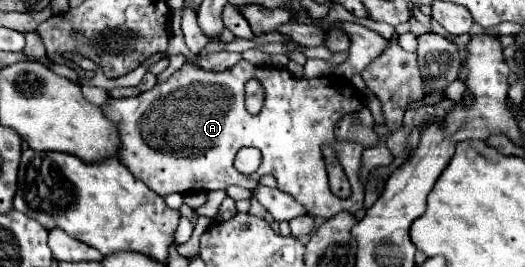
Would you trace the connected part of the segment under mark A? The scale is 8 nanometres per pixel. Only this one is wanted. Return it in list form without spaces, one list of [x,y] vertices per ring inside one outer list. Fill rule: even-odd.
[[[241,59],[237,65],[233,65],[223,73],[203,71],[193,63],[185,63],[165,83],[159,83],[153,89],[139,93],[137,97],[109,99],[101,109],[105,117],[117,123],[119,127],[121,163],[161,197],[169,193],[187,193],[187,191],[217,191],[217,189],[225,191],[229,185],[241,185],[245,189],[253,189],[259,185],[259,179],[263,175],[273,175],[279,183],[279,189],[293,195],[301,205],[305,205],[309,215],[331,219],[339,211],[357,213],[363,207],[363,189],[359,183],[361,145],[351,141],[337,141],[333,135],[335,123],[349,113],[361,111],[361,107],[363,107],[361,95],[345,79],[339,77],[297,79],[287,69],[261,67]],[[249,79],[257,79],[263,85],[263,93],[265,93],[265,103],[257,115],[251,115],[245,109],[245,83]],[[323,143],[331,143],[335,147],[337,157],[343,169],[347,171],[351,191],[353,191],[349,199],[339,199],[329,191],[327,171],[321,155]],[[241,147],[259,147],[259,151],[263,151],[263,161],[253,175],[243,175],[233,167],[233,159]]]

